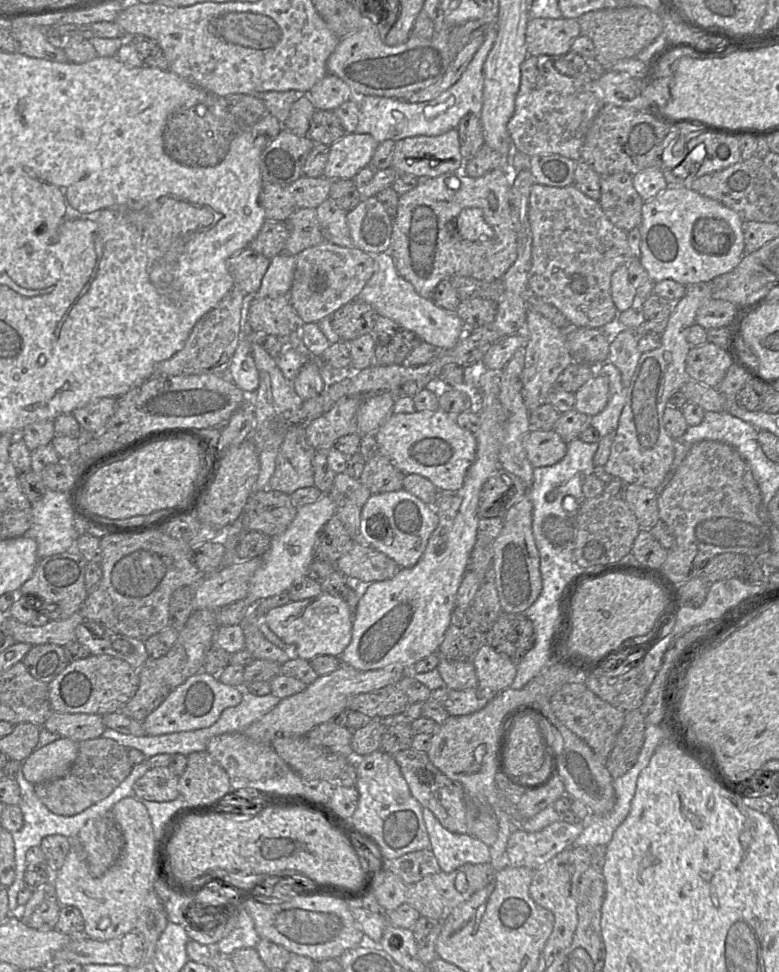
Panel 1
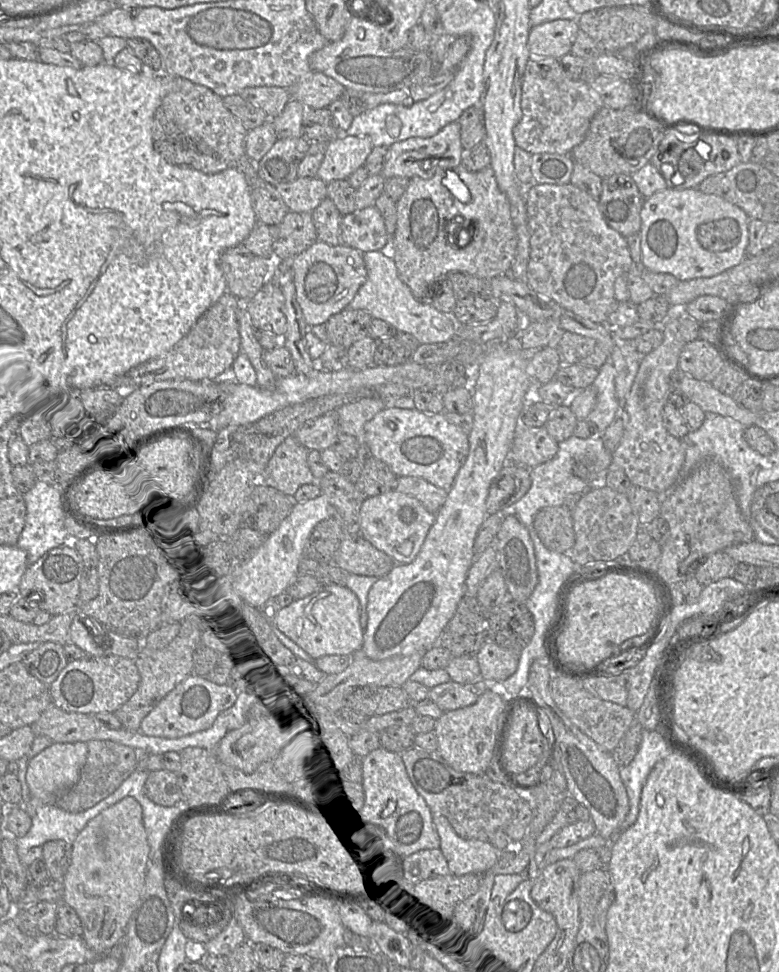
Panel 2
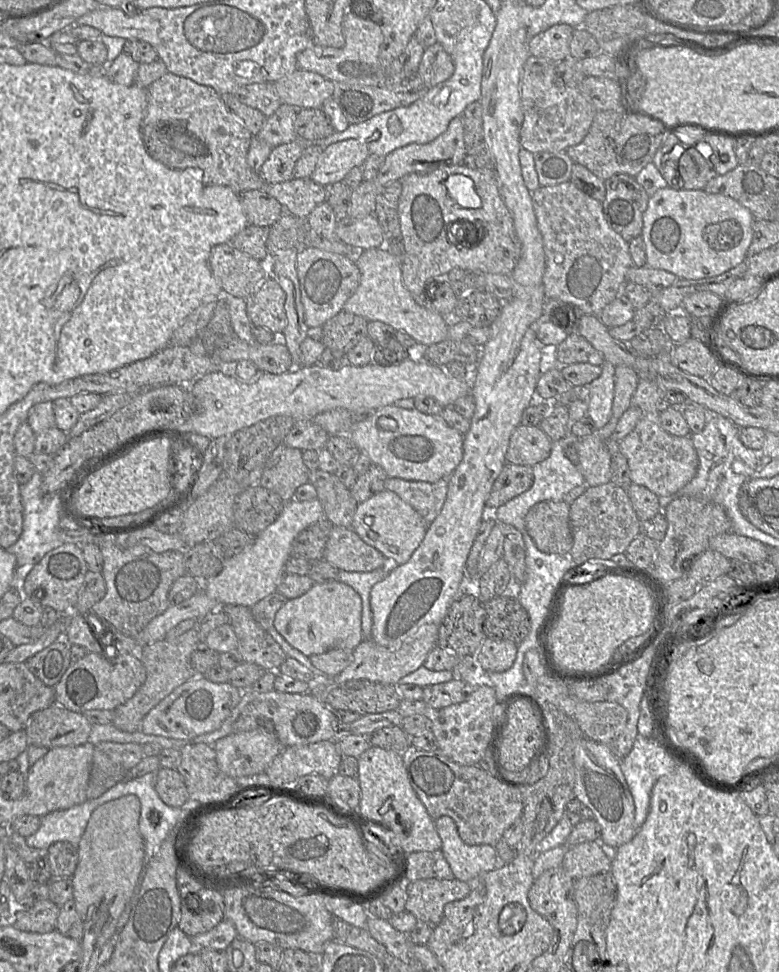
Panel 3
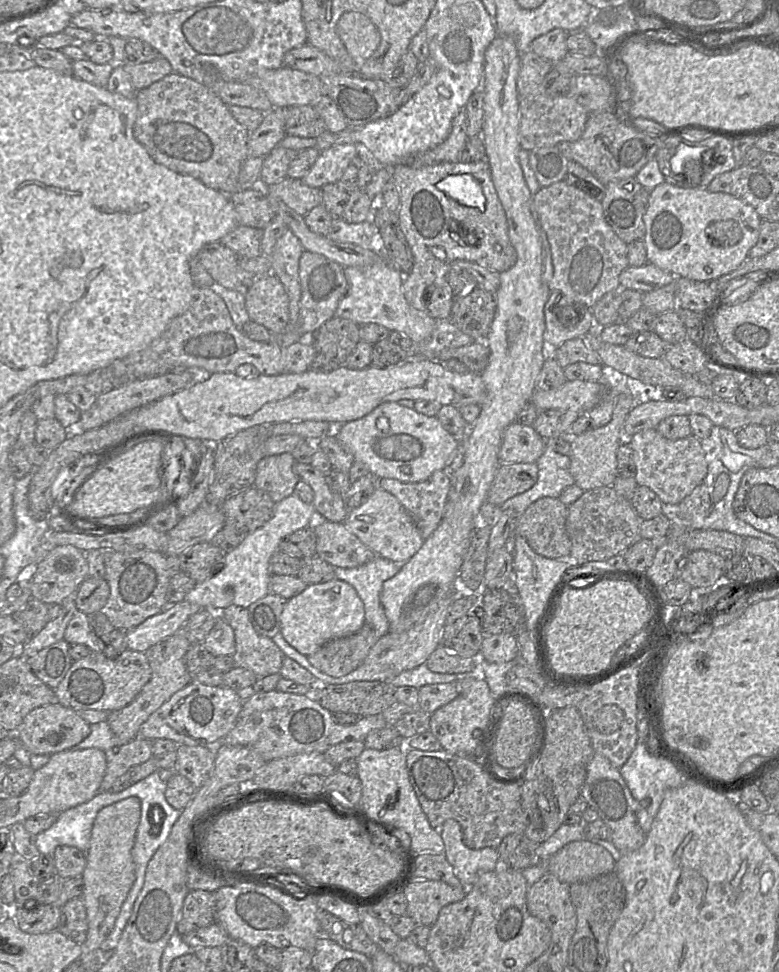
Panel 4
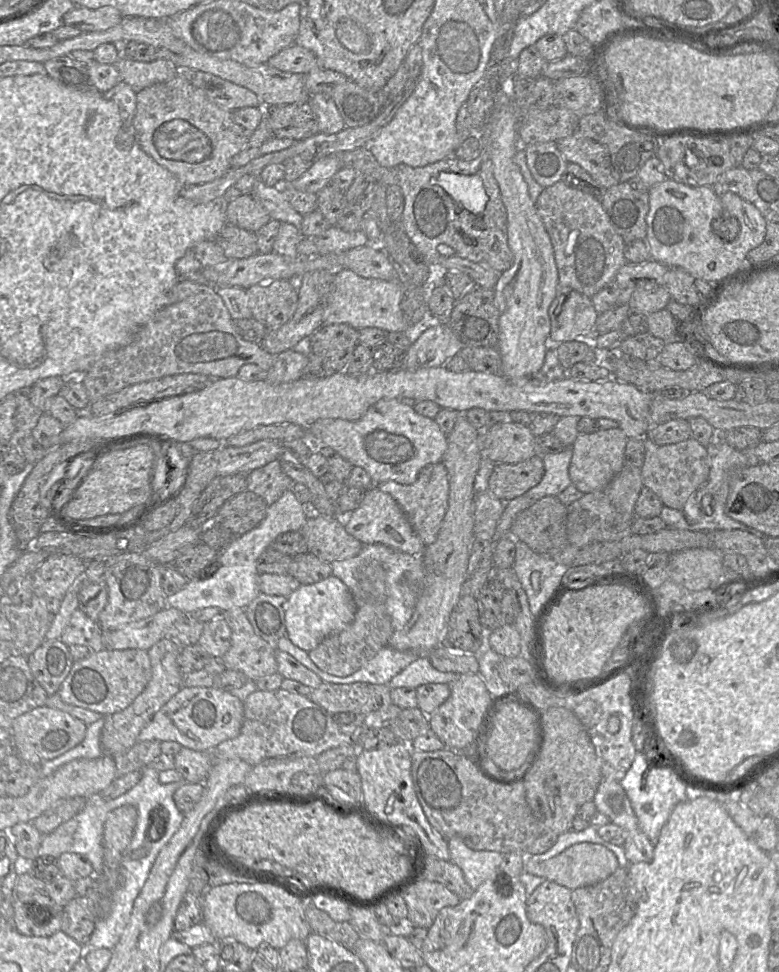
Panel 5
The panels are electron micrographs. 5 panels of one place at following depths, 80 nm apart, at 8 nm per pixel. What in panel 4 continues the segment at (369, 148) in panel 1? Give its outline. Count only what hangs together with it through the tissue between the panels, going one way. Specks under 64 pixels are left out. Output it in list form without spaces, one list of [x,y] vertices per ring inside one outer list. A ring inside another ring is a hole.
[[[357,144],[335,145],[322,150],[314,165],[301,179],[307,186],[321,189],[339,183],[346,168],[358,163],[360,147]]]

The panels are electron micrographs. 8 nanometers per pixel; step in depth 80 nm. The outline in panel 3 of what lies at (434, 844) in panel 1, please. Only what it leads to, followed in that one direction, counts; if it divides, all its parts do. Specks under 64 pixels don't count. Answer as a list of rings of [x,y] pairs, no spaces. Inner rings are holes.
[[[449,816],[438,818],[434,824],[442,842],[441,851],[455,879],[469,882],[481,873],[497,869],[497,851],[494,846],[466,844]]]

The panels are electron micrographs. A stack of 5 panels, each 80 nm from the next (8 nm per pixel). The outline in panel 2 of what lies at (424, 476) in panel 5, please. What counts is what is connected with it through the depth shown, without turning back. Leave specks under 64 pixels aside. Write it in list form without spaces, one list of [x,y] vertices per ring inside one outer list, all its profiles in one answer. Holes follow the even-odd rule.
[[[400,476],[396,490],[415,497],[431,513],[436,514],[444,504],[448,490],[414,476]]]

